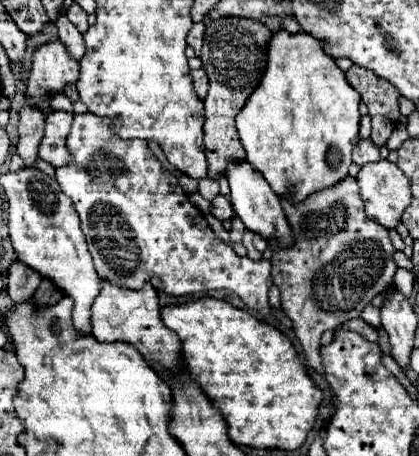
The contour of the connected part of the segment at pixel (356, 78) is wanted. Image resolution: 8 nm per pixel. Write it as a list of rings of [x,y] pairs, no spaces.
[[[352,65],[346,71],[346,77],[352,83],[352,87],[358,89],[358,93],[362,95],[362,101],[366,103],[368,113],[372,117],[370,139],[376,145],[384,145],[400,119],[398,89],[390,85],[386,79],[374,75],[374,71],[368,71],[360,65]]]

